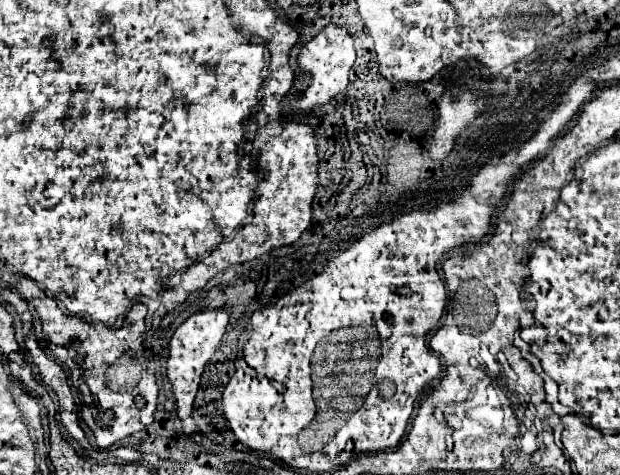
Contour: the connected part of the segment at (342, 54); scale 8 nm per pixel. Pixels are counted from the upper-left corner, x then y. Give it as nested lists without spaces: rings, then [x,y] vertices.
[[[326,26],[308,44],[304,44],[298,54],[298,66],[300,66],[300,72],[308,78],[308,88],[300,96],[296,96],[296,100],[290,104],[294,114],[314,116],[314,106],[324,106],[330,100],[334,100],[338,94],[342,94],[348,86],[348,72],[354,60],[356,60],[356,52],[346,28]]]

